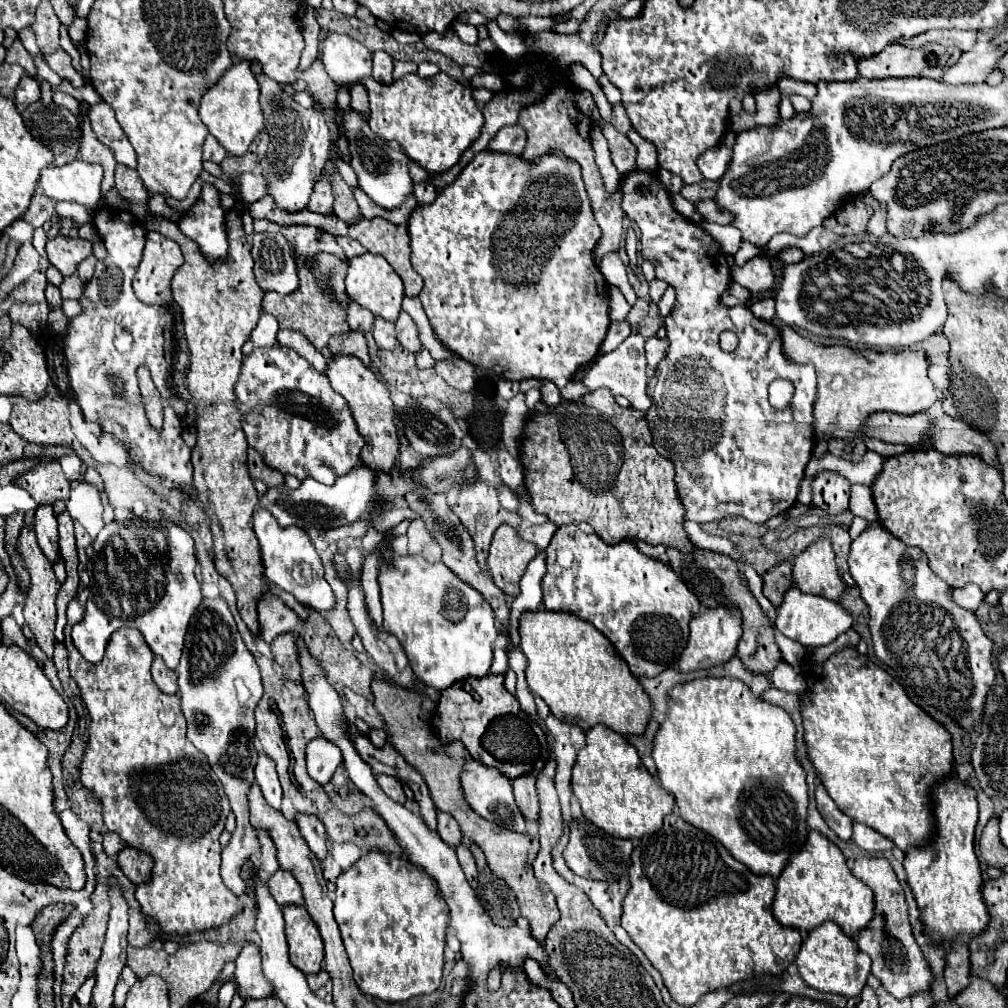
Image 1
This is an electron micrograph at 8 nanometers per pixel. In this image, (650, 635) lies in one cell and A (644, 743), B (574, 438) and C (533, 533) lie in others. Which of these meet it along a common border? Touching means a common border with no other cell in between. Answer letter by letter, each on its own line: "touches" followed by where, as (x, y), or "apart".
A: apart
B: touches (596, 532)
C: touches (551, 539)

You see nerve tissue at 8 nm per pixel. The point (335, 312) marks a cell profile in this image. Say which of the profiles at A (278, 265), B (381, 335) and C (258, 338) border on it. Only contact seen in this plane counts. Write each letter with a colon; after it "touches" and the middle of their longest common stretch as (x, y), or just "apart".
A: touches (289, 293)
B: apart
C: touches (274, 317)

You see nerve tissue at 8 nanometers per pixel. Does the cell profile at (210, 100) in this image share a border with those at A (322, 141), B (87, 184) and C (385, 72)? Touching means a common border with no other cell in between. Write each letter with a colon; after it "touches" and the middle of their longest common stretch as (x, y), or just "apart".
A: touches (259, 102)
B: apart
C: apart

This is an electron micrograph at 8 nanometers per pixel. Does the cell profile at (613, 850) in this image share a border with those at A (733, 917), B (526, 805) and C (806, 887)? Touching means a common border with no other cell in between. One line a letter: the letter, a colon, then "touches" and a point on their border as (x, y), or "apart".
A: touches (629, 861)
B: apart
C: apart

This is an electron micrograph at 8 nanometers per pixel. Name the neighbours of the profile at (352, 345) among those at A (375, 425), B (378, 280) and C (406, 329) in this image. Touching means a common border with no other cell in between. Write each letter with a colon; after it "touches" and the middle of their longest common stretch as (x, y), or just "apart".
A: touches (353, 356)
B: apart
C: apart

